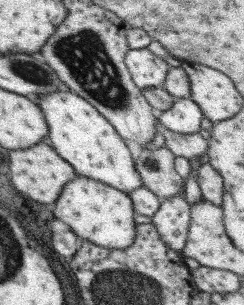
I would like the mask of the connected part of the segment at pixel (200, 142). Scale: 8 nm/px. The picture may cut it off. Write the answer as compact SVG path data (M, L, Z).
M158 120L156 122L156 131L164 138L165 146L174 156L181 156L194 161L194 158L205 154L208 144L205 138L198 132L193 134L181 134L166 129Z

